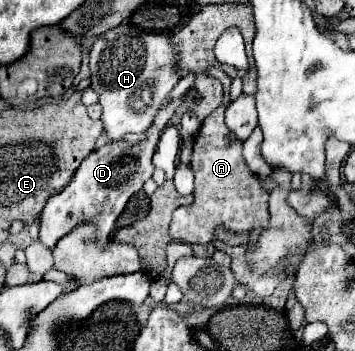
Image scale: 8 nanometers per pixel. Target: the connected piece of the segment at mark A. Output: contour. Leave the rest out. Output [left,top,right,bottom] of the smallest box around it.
[170,67,268,255]

